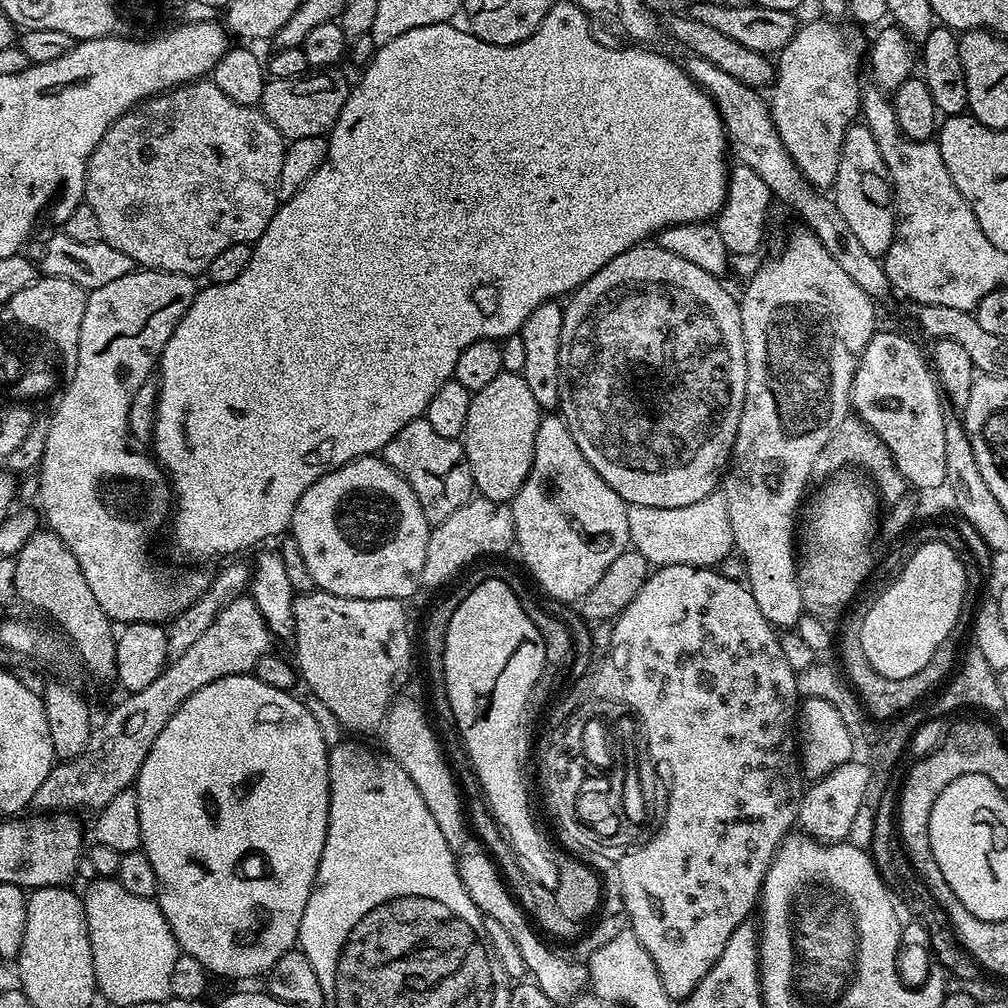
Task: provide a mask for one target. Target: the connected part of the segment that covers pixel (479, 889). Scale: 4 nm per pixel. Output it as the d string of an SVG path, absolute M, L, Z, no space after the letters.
M479 851L468 852L465 856L461 855L458 860L462 886L466 886L466 894L470 894L474 906L478 906L480 912L494 918L494 922L499 922L510 933L510 938L514 938L514 946L518 946L518 954L522 954L527 975L540 987L542 994L557 1002L569 1001L574 994L574 991L572 992L573 961L568 958L563 960L558 953L551 952L540 941L541 933L534 927L528 913L518 903L517 897L510 891L500 869L496 867L495 860L487 851Z

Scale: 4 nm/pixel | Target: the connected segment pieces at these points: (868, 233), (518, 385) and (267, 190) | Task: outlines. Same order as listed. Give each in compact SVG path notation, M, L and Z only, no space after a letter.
M857 122L848 129L848 137L844 140L838 162L834 199L863 249L872 256L885 256L896 238L896 205L892 198L892 180L888 177L886 162L882 162L878 142L874 142L867 124L863 122Z
M500 372L494 382L472 393L462 443L470 462L475 491L499 504L510 502L530 474L534 458L534 434L538 434L542 410L519 372Z
M201 78L190 84L181 84L178 88L136 105L125 116L120 116L108 127L102 142L98 142L98 146L92 151L92 157L88 160L88 169L84 179L84 200L90 206L90 210L94 210L98 223L102 225L101 241L114 246L114 250L120 250L122 254L126 254L126 258L130 258L133 265L144 270L180 272L183 276L196 278L199 277L199 272L200 275L207 273L210 262L214 262L214 258L218 258L222 250L235 244L253 245L264 233L266 226L270 226L270 218L274 218L278 207L276 191L278 190L278 174L282 174L285 147L284 137L265 118L259 107L234 102L226 98L226 94L222 94L222 90L218 90L218 86L213 84L211 79Z

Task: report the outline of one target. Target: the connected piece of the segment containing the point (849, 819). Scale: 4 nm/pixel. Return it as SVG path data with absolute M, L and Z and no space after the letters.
M849 762L840 764L831 772L821 775L817 784L807 785L804 797L800 799L798 824L807 835L821 842L844 842L854 823L854 814L865 807L864 795L870 785L870 768L867 763Z

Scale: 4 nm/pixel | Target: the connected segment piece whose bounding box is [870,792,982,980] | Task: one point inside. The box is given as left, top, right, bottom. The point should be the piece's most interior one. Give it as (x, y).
(886, 850)

